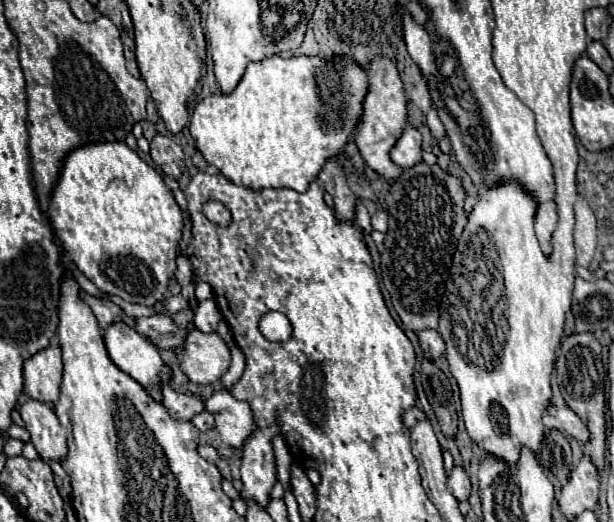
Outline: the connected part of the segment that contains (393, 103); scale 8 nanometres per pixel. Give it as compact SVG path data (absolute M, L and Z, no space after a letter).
M377 57L365 69L369 73L369 93L363 103L363 117L357 127L355 143L359 147L363 163L375 173L379 173L381 177L385 177L389 183L393 183L395 179L401 177L403 167L391 161L389 151L393 149L393 145L403 133L403 123L407 119L407 99L405 99L405 91L403 91L403 83L399 79L397 67L389 59Z

